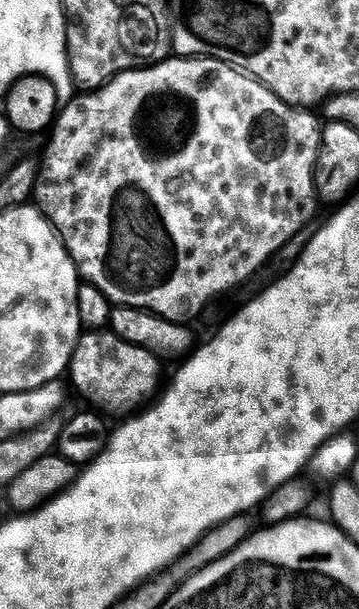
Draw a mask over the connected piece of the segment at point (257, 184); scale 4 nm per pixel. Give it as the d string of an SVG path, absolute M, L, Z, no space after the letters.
M168 57L140 67L143 67L140 71L120 70L97 91L76 94L56 114L49 131L51 140L47 143L47 152L41 158L39 174L35 177L33 203L55 226L55 232L66 245L71 260L84 268L95 267L95 287L101 289L112 304L141 307L162 319L187 323L197 318L210 305L211 299L253 278L279 250L282 252L286 248L290 239L304 234L303 226L315 215L315 163L319 160L323 132L320 120L315 120L310 110L290 107L264 83L220 59Z

